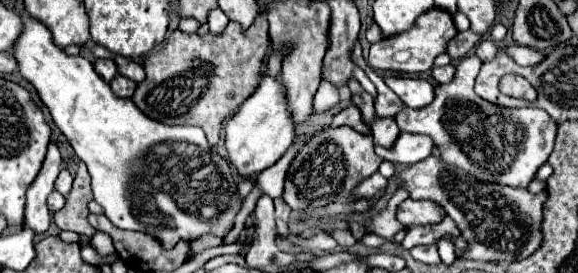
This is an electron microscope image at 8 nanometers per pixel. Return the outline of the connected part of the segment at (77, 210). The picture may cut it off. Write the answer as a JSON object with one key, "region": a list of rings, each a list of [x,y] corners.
{"region":[[[81,161],[79,171],[77,171],[75,181],[73,181],[73,189],[67,195],[65,207],[53,215],[53,219],[57,219],[57,227],[69,229],[69,231],[75,231],[75,233],[81,233],[81,235],[93,235],[95,229],[87,221],[87,215],[89,215],[87,203],[91,199],[93,199],[91,177],[85,169],[85,163]]]}

